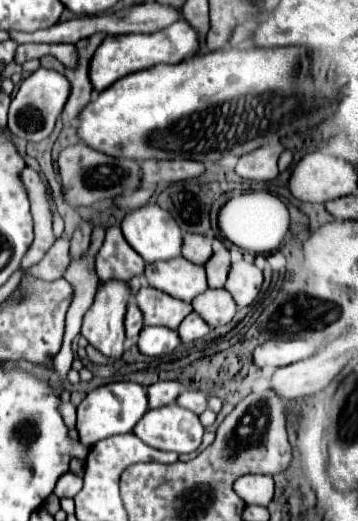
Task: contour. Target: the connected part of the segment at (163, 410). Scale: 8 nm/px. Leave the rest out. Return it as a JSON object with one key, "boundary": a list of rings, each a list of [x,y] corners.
{"boundary":[[[170,403],[150,409],[148,415],[136,423],[134,433],[154,449],[192,453],[202,443],[204,427],[192,411],[180,407],[178,403]]]}

